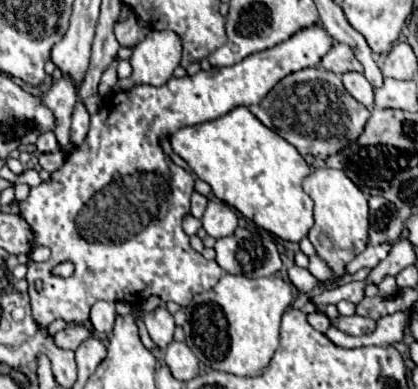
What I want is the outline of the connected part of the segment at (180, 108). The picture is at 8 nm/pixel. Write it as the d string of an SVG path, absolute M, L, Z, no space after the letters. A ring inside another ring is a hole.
M315 22L307 28L301 28L289 40L267 48L263 52L251 54L239 64L225 68L211 68L209 72L201 70L193 76L171 78L163 86L137 84L131 90L117 92L103 100L101 110L91 116L91 126L87 140L67 156L67 162L61 170L51 174L51 182L31 188L27 200L19 202L19 214L35 228L35 244L51 248L51 258L47 262L29 262L27 280L29 296L35 322L49 326L53 320L63 318L67 324L83 324L89 320L89 310L97 300L113 302L139 302L149 296L159 296L163 302L175 302L187 306L191 298L199 292L211 290L223 270L213 260L205 260L189 244L189 236L183 232L181 222L189 214L189 200L193 194L193 176L181 166L171 164L171 158L159 148L159 138L169 136L181 126L195 126L207 120L215 120L237 106L259 104L267 92L285 76L299 72L303 68L319 66L321 58L335 46L335 40L327 34L321 22ZM107 244L109 250L117 254L135 254L135 260L95 260L95 246ZM59 260L69 260L75 264L75 272L69 278L57 278L51 274L51 268ZM35 280L43 280L43 288L37 292Z

